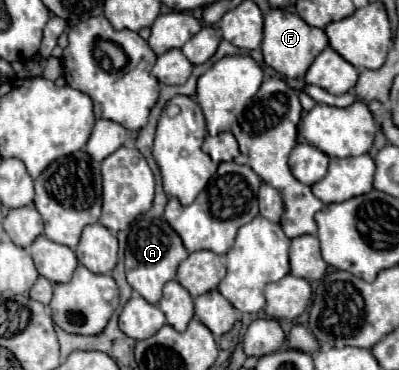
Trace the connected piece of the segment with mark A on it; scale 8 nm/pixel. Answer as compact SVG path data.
M142 216L130 226L126 248L126 278L128 284L148 302L156 304L162 298L164 284L176 278L176 268L184 258L188 258L188 252L182 240L164 218Z

